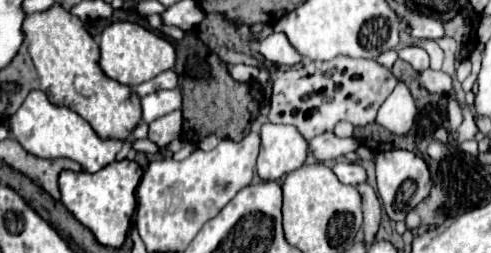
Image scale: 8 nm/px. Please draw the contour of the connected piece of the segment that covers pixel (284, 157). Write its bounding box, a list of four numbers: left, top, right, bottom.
[257,122,307,180]

